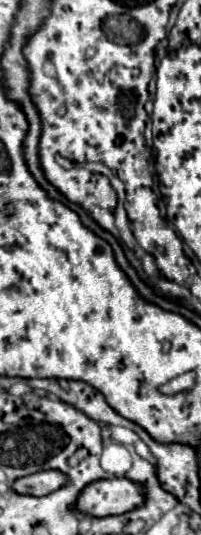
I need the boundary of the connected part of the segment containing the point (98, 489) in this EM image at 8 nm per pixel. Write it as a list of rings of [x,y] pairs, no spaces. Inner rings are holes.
[[[112,478],[96,480],[82,488],[74,510],[92,518],[104,518],[134,510],[140,502],[144,502],[144,490],[140,490],[140,484],[130,482],[128,478]]]

